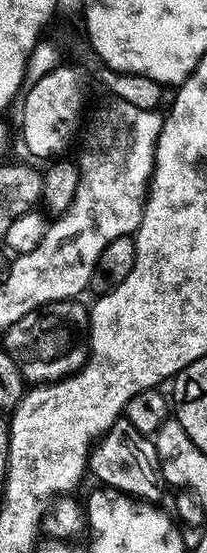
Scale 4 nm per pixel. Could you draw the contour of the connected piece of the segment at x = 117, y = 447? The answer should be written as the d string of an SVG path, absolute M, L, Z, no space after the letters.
M124 417L118 418L93 447L90 452L89 469L100 480L98 482L106 488L117 489L143 503L156 504L165 491L161 466L152 440L132 427L130 421Z

